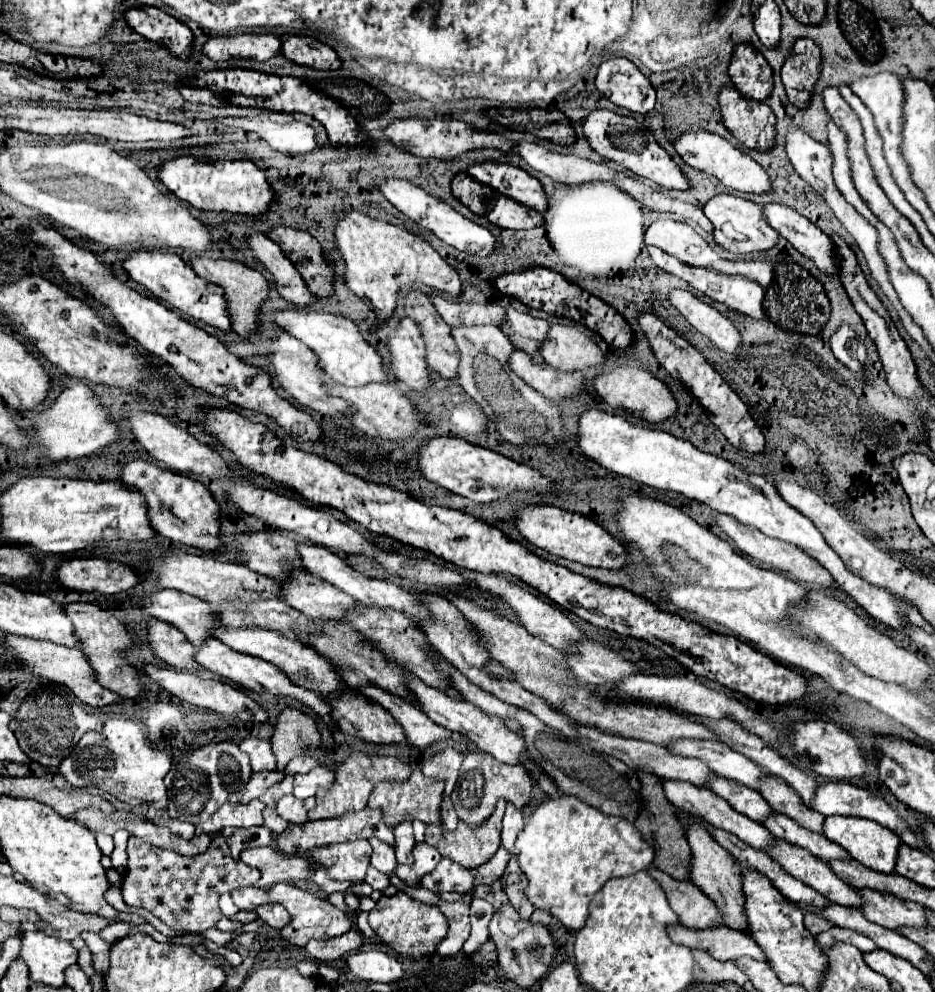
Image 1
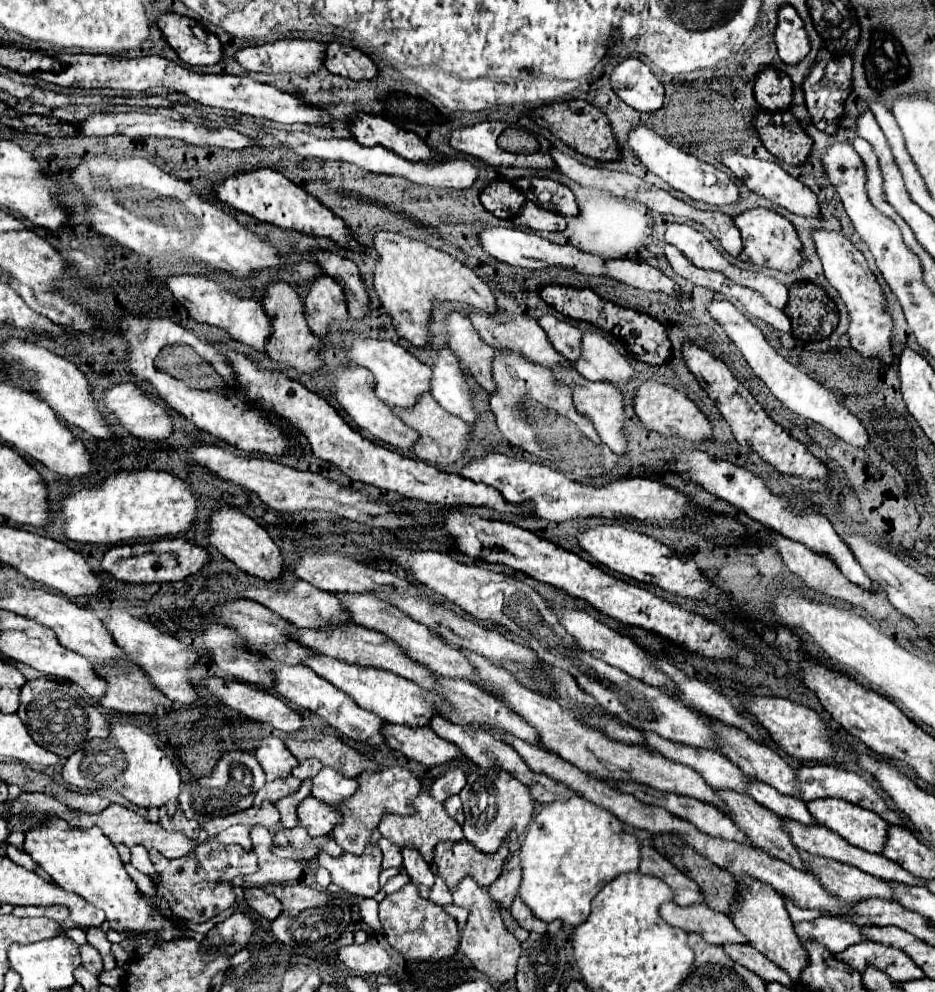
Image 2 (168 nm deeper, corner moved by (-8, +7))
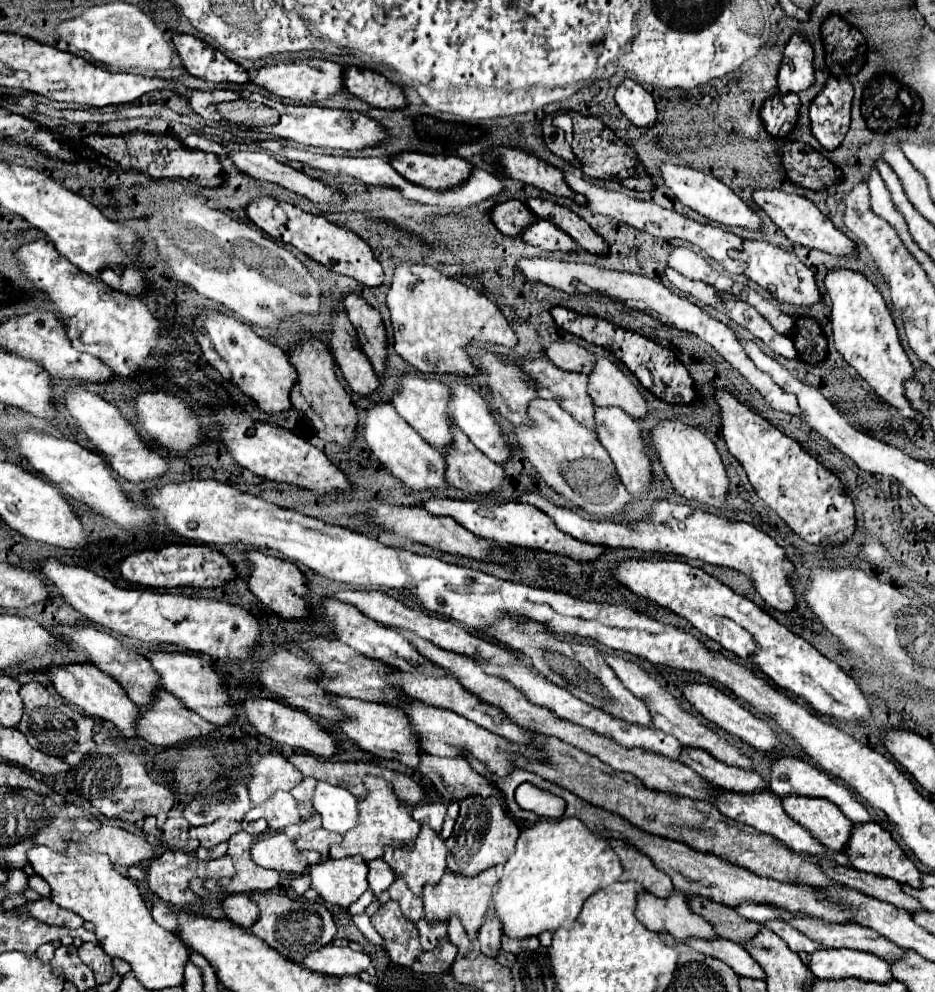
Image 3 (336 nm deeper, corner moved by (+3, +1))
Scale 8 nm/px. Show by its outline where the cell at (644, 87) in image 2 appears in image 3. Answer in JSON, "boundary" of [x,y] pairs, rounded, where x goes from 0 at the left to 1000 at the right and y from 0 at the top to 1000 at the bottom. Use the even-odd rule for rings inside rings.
{"boundary":[[[667,79],[659,89],[659,105],[665,115],[680,127],[693,129],[702,121],[702,105],[699,99],[678,81]]]}

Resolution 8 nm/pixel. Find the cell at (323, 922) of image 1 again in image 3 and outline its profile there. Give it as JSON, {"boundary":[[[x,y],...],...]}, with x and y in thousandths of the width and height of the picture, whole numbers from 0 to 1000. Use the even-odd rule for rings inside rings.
{"boundary":[[[272,899],[270,901],[270,907],[276,911],[278,915],[278,925],[276,929],[270,933],[270,942],[276,944],[278,948],[282,948],[289,956],[295,956],[295,960],[299,960],[306,968],[310,970],[317,970],[317,972],[323,972],[323,968],[332,962],[332,960],[338,960],[340,956],[353,952],[357,948],[357,942],[359,942],[359,931],[357,931],[357,925],[355,925],[355,919],[347,913],[347,911],[340,911],[340,909],[327,909],[327,907],[312,907],[310,903],[302,901],[302,899]]]}

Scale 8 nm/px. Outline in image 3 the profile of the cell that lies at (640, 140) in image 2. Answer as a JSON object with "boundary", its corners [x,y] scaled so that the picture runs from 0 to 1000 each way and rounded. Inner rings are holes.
{"boundary":[[[704,163],[704,173],[712,185],[712,190],[721,196],[723,202],[727,202],[732,208],[740,210],[742,214],[755,218],[761,224],[774,226],[774,228],[796,228],[811,232],[813,230],[813,220],[804,210],[800,210],[776,185],[766,181],[761,175],[753,175],[749,171],[736,169],[736,167],[723,167],[723,165],[712,165]]]}

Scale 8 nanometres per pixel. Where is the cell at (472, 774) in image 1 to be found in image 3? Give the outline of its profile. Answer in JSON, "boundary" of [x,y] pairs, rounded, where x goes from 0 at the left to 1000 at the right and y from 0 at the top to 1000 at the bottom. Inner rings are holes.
{"boundary":[[[501,802],[490,808],[492,821],[486,831],[483,843],[477,847],[479,851],[479,877],[509,883],[524,873],[541,869],[543,863],[550,859],[550,851],[556,843],[554,831],[548,823],[539,817],[539,810],[511,810],[509,802]]]}

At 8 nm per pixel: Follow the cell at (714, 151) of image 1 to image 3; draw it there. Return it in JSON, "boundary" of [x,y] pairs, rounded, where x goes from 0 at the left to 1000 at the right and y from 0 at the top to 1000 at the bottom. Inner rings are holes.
{"boundary":[[[809,190],[804,192],[804,200],[826,220],[826,224],[841,236],[841,240],[847,242],[849,246],[868,248],[894,258],[916,258],[913,244],[905,236],[894,232],[890,224],[864,200],[853,196],[843,196],[832,190]]]}

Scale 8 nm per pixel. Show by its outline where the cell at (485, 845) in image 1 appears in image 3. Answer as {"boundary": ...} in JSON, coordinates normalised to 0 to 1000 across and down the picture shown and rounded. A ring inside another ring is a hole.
{"boundary":[[[522,875],[516,881],[505,883],[505,885],[477,877],[468,891],[456,891],[453,893],[453,899],[451,899],[453,923],[456,923],[456,927],[477,927],[483,919],[488,919],[492,923],[496,935],[501,935],[501,942],[507,948],[507,942],[511,940],[511,935],[518,929],[518,921],[524,915],[530,891],[533,891],[533,883],[530,883],[528,875]]]}

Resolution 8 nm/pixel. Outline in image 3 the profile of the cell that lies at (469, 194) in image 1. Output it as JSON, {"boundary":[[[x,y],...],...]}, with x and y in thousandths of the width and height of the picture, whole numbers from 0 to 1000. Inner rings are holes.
{"boundary":[[[556,202],[535,204],[528,210],[524,210],[522,218],[528,224],[528,228],[541,238],[554,238],[565,226],[573,222],[573,218]]]}

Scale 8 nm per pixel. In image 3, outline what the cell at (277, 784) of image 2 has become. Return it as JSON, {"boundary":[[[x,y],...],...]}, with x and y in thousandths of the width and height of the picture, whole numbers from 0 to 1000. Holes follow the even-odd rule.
{"boundary":[[[293,798],[284,808],[272,813],[263,823],[261,827],[270,829],[270,827],[276,827],[276,825],[282,825],[287,827],[287,835],[293,835],[293,837],[299,837],[308,831],[314,831],[314,829],[321,829],[321,821],[319,821],[319,815],[317,815],[317,806],[312,804],[310,798]]]}

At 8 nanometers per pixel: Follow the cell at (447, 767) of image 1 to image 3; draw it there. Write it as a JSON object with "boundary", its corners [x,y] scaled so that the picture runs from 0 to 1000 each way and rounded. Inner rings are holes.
{"boundary":[[[458,808],[458,810],[449,810],[441,817],[441,825],[445,829],[453,829],[458,831],[464,839],[471,839],[473,837],[473,829],[475,829],[475,823],[477,823],[477,815],[479,810],[473,810],[473,808]]]}

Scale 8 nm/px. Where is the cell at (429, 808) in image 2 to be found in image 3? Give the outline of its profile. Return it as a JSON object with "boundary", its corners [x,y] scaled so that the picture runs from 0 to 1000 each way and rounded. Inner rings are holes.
{"boundary":[[[456,831],[449,833],[449,841],[443,853],[413,853],[411,867],[424,881],[434,885],[436,895],[451,901],[453,891],[466,891],[477,877],[479,855],[477,849]]]}

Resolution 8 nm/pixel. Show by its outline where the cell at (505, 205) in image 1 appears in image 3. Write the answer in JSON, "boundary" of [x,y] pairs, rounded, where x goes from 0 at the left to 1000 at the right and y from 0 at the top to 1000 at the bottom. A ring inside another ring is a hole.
{"boundary":[[[578,220],[571,226],[567,226],[565,230],[560,230],[556,240],[569,248],[584,252],[584,254],[616,252],[616,244],[603,232],[590,228],[586,222],[578,222]]]}

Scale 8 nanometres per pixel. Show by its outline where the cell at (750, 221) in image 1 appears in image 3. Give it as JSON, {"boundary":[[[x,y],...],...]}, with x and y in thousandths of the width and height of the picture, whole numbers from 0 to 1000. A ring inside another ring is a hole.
{"boundary":[[[800,240],[794,246],[791,260],[798,266],[796,278],[806,282],[815,290],[824,292],[824,296],[830,302],[836,302],[843,306],[853,306],[853,308],[866,308],[877,302],[877,296],[875,296],[875,290],[871,284],[871,274],[864,268],[860,268],[845,252],[834,250],[834,248],[826,248],[824,244],[813,244],[813,242]]]}

